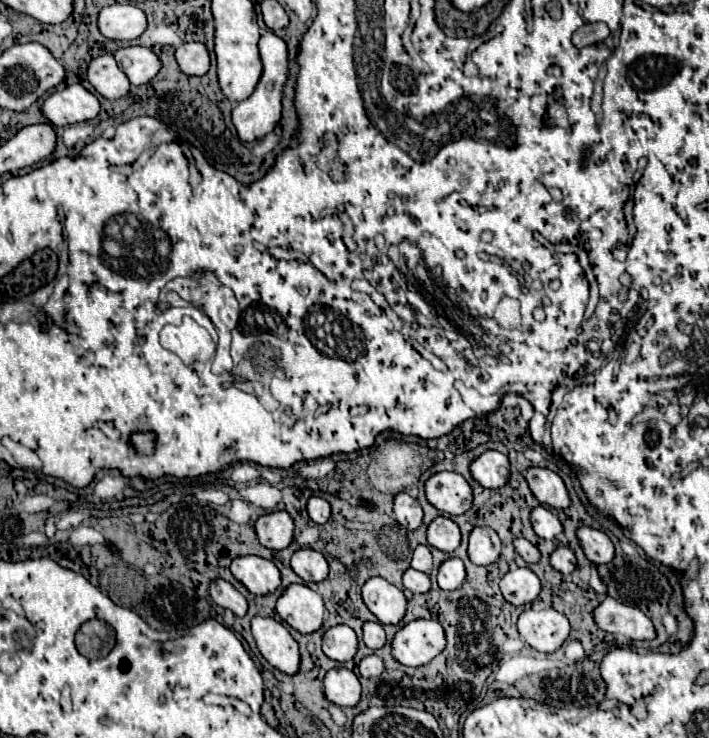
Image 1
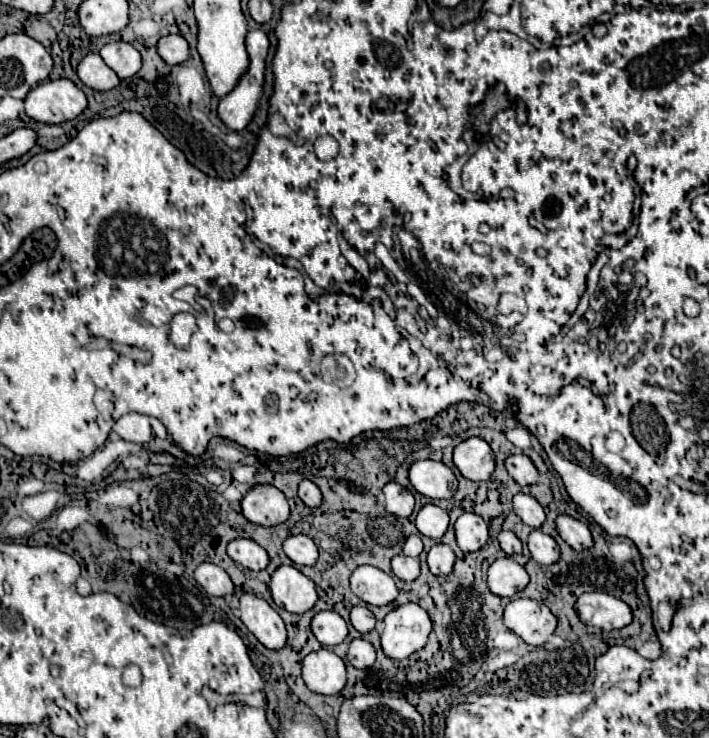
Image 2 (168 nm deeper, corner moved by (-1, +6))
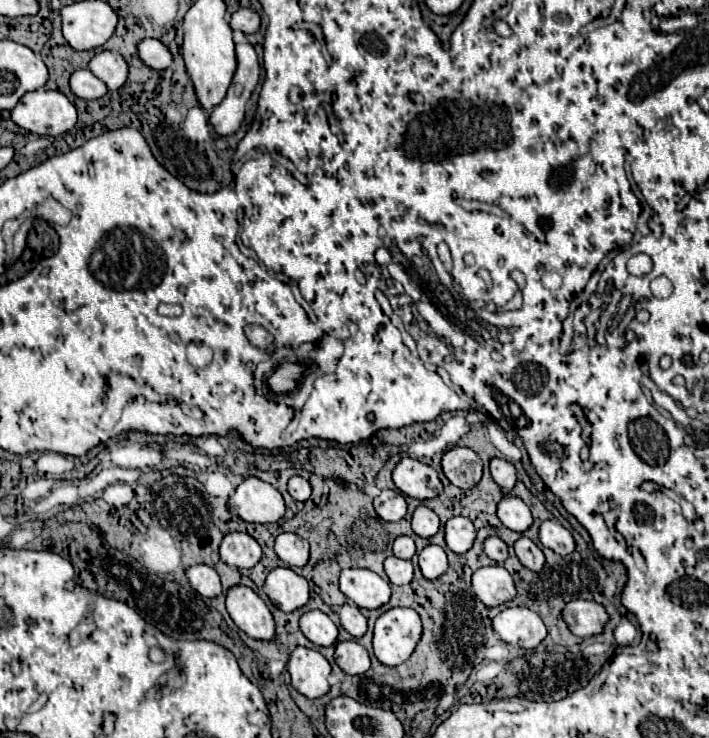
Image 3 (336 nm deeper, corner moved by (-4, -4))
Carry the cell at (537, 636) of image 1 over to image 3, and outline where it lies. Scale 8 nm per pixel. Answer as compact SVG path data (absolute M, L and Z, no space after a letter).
M504 608L492 626L504 642L524 650L534 650L548 636L542 618L528 608Z

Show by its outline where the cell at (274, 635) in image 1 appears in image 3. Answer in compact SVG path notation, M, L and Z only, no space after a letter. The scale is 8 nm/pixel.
M234 586L226 594L226 610L234 624L256 640L270 642L276 636L276 622L264 600L246 586Z

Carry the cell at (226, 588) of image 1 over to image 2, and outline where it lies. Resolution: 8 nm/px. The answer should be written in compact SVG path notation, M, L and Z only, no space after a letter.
M211 562L199 564L195 568L195 580L211 596L227 596L227 594L233 594L233 582L231 582L231 578L217 564L211 564Z

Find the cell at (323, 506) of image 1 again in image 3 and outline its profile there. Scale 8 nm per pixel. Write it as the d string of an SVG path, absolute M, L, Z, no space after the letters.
M302 476L290 478L290 482L288 482L288 492L290 492L290 496L292 496L294 500L298 500L298 502L306 502L306 500L312 496L312 488L310 488L308 480L302 478Z

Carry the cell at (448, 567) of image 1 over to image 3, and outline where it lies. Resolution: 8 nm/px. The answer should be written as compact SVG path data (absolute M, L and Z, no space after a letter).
M426 546L420 554L420 570L424 574L424 578L428 580L436 580L440 578L440 574L444 574L444 570L448 570L448 556L440 546Z

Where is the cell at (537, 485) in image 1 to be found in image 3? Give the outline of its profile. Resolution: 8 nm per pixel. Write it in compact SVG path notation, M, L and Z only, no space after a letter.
M500 458L490 460L490 474L496 480L496 484L500 484L502 488L508 488L508 490L512 490L518 482L518 470L510 462L500 460Z

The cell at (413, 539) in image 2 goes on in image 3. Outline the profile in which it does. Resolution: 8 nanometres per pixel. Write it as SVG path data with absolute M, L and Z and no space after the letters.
M400 536L394 540L394 556L396 558L402 558L402 560L412 560L412 556L416 554L416 546L414 546L414 540L408 538L408 536Z

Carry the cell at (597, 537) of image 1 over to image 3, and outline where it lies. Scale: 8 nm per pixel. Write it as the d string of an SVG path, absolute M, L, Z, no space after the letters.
M556 520L542 522L542 526L540 526L540 542L546 548L554 550L556 554L572 554L574 548L576 548L576 542L574 542L572 534L562 524L558 524Z

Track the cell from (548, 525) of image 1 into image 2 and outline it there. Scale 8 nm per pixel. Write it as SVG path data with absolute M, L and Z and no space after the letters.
M521 492L515 494L513 496L513 510L531 528L539 528L545 522L545 512L543 512L541 504L529 494L521 494Z

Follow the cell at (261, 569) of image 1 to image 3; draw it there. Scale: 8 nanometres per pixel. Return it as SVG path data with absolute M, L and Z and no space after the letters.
M242 532L226 534L220 544L220 558L238 570L250 570L254 568L262 558L262 548L258 542Z

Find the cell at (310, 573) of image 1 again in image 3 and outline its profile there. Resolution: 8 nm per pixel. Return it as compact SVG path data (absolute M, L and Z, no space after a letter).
M280 534L276 538L276 546L274 546L278 558L282 562L286 562L288 566L306 566L308 564L308 558L310 558L310 546L304 538L300 538L298 534Z

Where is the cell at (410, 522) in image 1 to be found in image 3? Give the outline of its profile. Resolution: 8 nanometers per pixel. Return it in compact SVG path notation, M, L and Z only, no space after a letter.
M382 490L374 498L374 510L386 522L400 522L408 512L408 504L406 504L406 500L404 500L404 496L400 492Z

